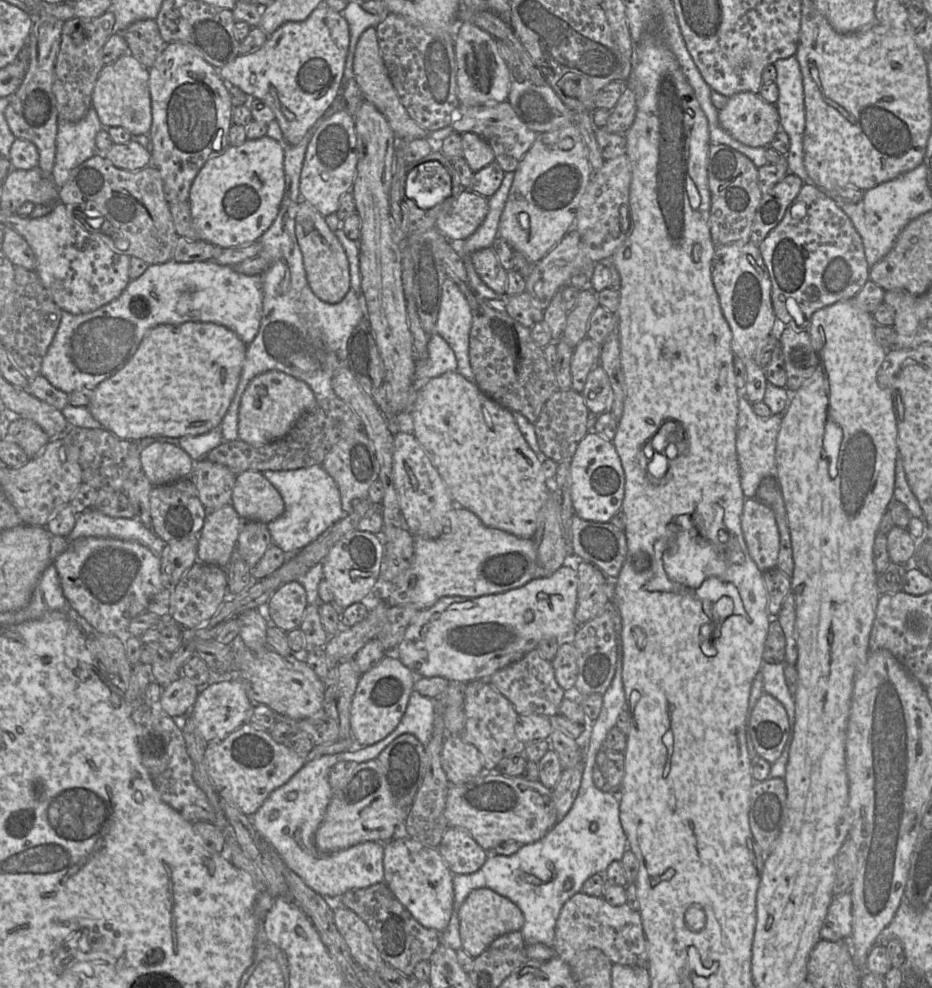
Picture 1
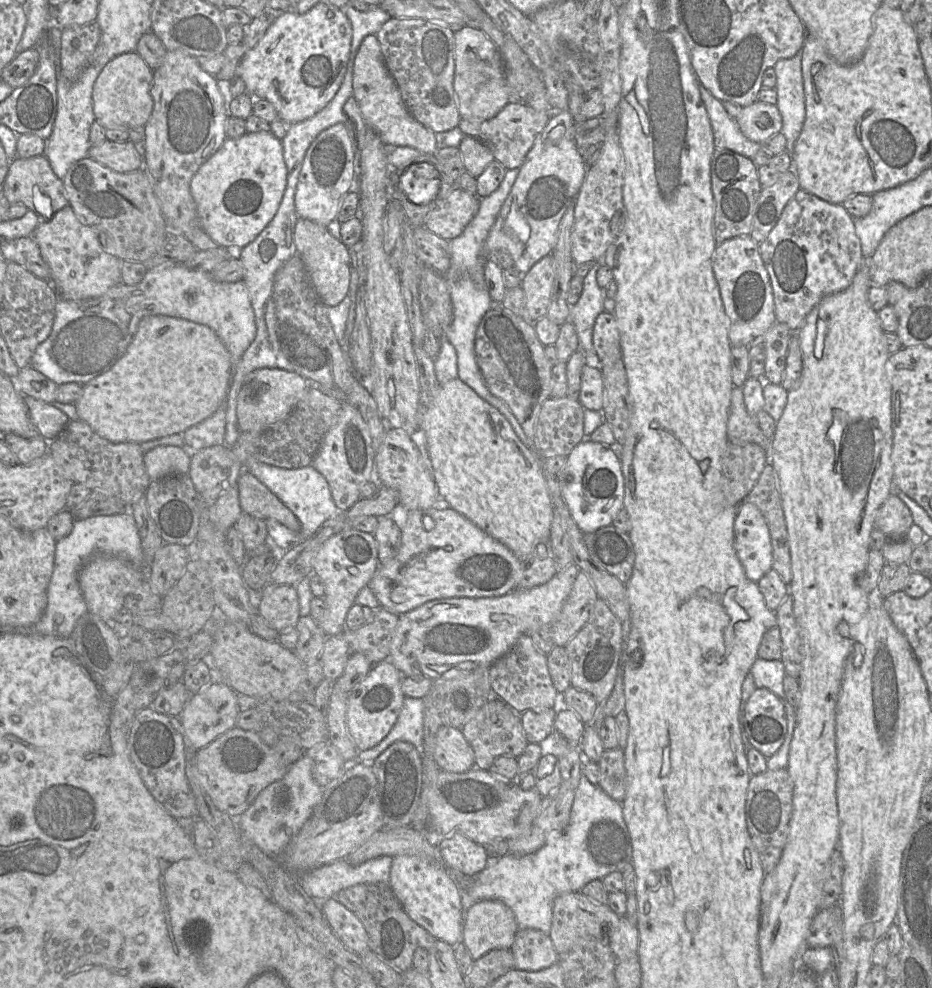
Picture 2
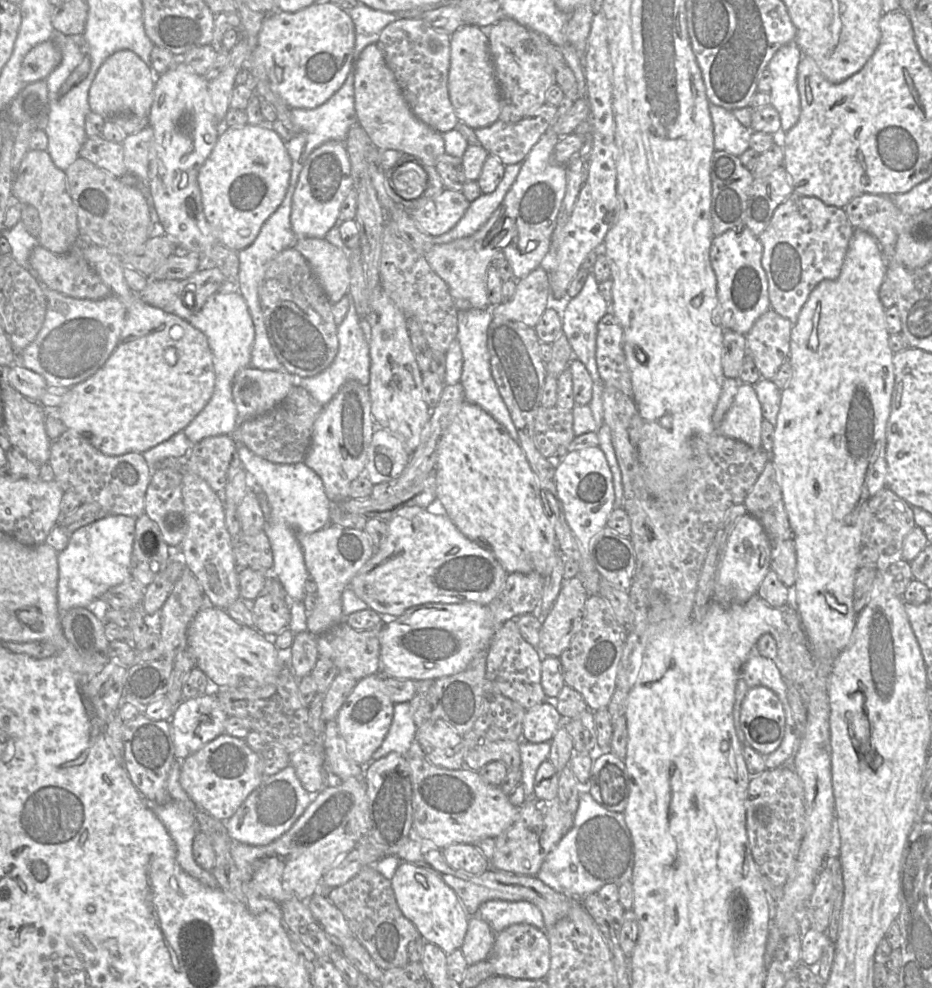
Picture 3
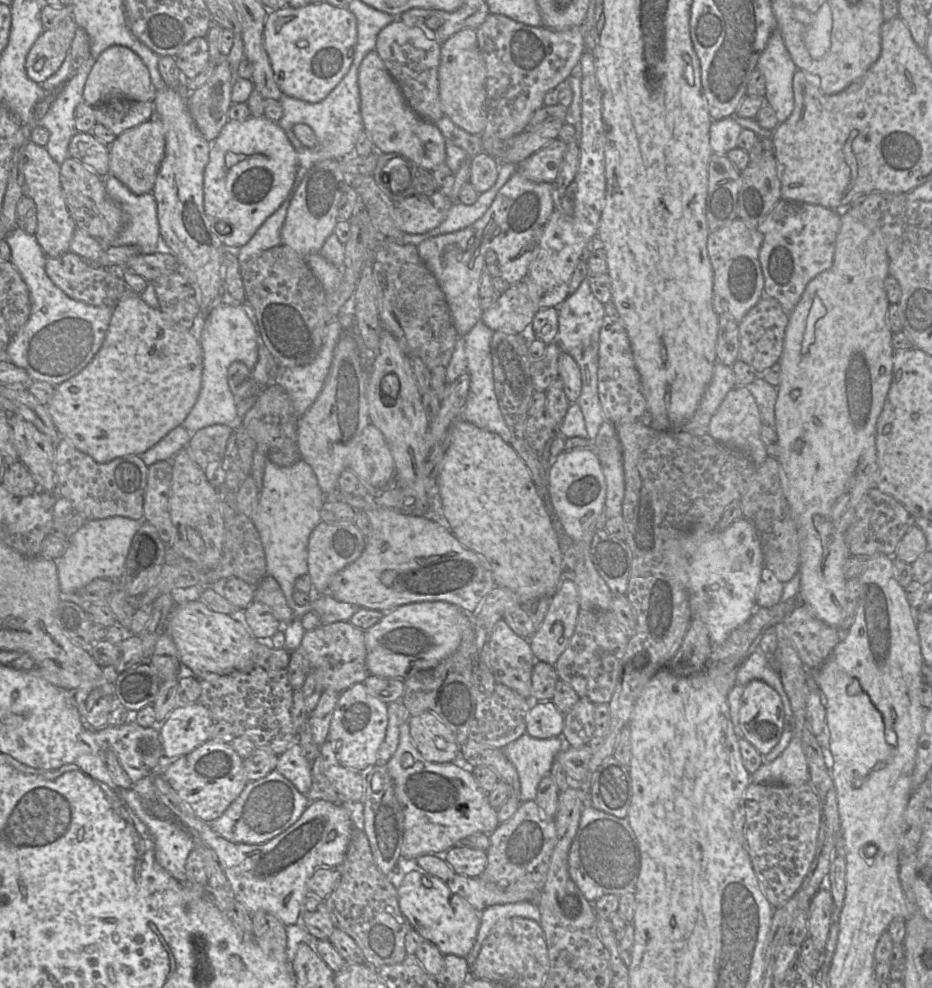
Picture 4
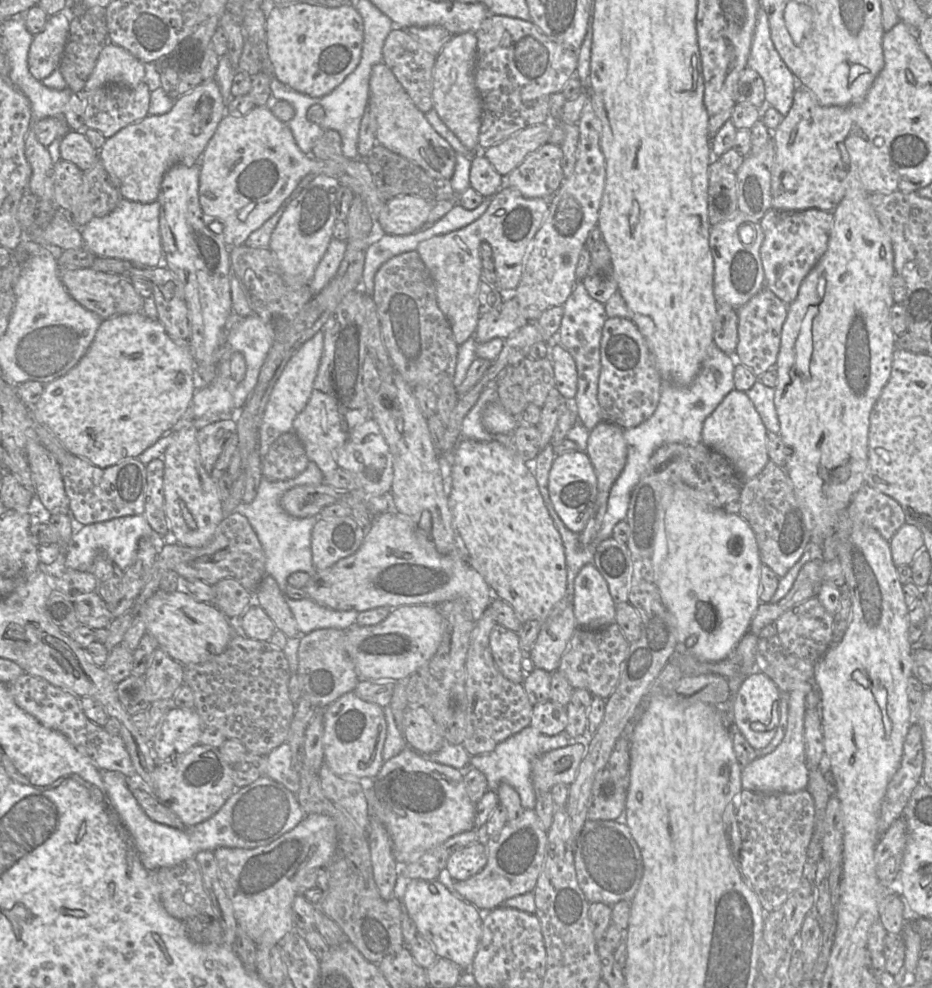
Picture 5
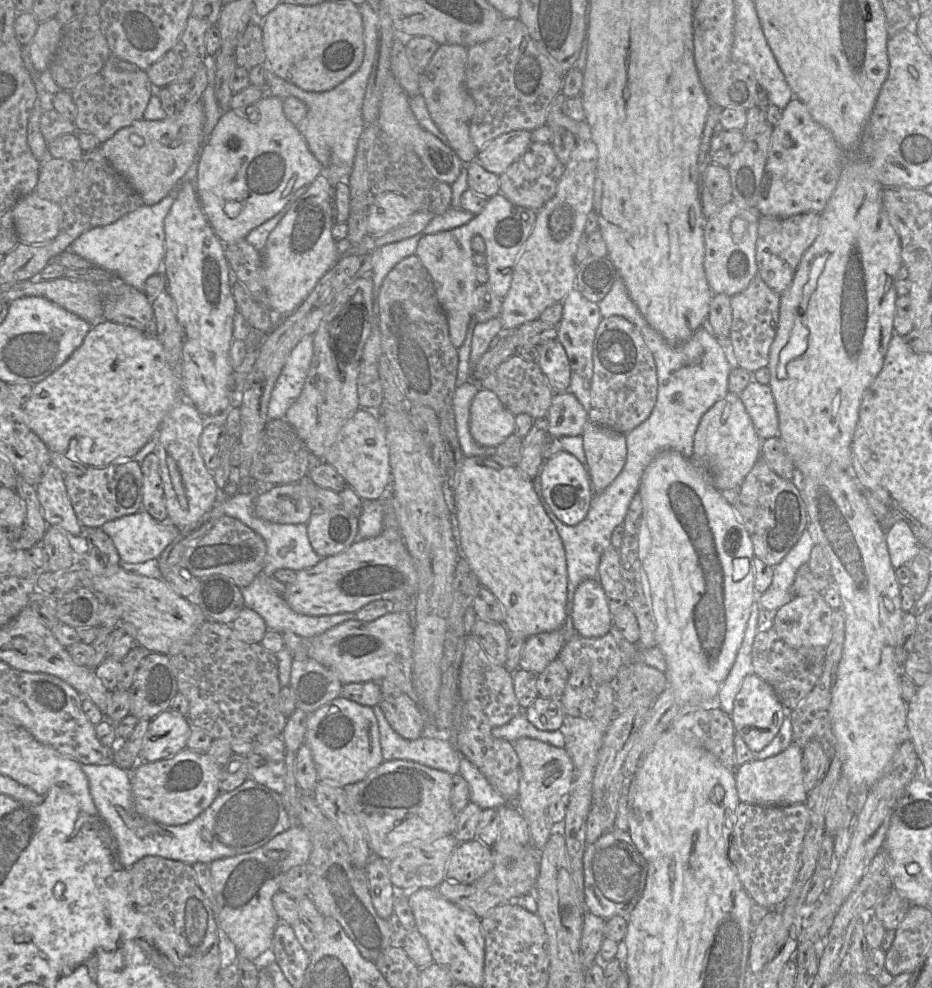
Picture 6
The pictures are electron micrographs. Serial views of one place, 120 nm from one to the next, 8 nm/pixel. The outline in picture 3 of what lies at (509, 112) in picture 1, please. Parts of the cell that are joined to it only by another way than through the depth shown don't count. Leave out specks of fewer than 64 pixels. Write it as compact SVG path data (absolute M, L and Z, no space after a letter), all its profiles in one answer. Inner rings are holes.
M544 103L530 115L516 123L506 123L497 120L490 126L474 129L478 143L490 154L500 159L506 166L522 163L533 146L539 141L546 130L551 127L556 119L557 107Z

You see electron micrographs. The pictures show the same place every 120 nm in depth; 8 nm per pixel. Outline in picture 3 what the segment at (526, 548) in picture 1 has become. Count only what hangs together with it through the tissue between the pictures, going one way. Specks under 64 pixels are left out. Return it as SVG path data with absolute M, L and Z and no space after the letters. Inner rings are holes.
M421 510L412 517L395 516L387 521L386 540L349 584L355 595L380 616L399 617L406 610L426 603L475 602L488 605L501 591L508 573L494 555L462 534L448 516Z

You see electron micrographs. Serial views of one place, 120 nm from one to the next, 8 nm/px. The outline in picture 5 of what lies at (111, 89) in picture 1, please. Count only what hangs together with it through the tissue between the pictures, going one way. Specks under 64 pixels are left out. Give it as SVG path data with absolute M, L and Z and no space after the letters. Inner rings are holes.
M107 43L83 91L92 91L107 84L121 84L135 88L145 80L145 67L126 49Z

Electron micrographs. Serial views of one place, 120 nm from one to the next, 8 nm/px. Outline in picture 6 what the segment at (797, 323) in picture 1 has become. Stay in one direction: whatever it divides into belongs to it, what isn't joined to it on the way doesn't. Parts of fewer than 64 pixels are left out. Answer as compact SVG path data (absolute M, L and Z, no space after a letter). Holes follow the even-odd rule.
M807 212L788 218L761 216L756 241L758 275L778 295L791 285L795 272L807 249L820 232L820 213Z

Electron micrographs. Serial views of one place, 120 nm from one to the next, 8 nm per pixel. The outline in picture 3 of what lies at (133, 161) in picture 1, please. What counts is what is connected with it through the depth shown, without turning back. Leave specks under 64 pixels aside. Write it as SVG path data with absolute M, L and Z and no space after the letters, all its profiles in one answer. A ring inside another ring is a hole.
M103 136L88 137L79 151L79 156L115 177L119 178L128 173L122 143L109 141Z

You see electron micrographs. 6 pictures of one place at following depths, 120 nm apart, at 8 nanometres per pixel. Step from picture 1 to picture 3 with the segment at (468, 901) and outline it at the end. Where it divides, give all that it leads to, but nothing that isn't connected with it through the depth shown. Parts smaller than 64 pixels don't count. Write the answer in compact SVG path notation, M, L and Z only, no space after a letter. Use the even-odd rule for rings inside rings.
M477 915L469 917L461 951L468 966L486 960L491 955L496 933Z

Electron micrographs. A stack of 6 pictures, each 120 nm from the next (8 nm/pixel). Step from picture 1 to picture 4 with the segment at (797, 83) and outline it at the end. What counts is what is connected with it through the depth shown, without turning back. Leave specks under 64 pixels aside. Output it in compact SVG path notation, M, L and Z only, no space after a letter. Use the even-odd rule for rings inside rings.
M778 29L771 34L756 70L765 78L765 102L774 109L779 123L786 121L794 109L793 77L797 67Z

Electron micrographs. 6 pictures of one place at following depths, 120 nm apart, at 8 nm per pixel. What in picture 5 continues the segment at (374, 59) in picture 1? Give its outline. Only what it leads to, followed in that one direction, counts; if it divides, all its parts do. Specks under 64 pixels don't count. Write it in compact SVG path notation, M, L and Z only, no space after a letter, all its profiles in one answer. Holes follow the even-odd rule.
M382 61L375 64L369 80L369 109L376 119L376 143L421 167L433 179L451 179L455 170L456 152L431 126L413 103L392 71Z

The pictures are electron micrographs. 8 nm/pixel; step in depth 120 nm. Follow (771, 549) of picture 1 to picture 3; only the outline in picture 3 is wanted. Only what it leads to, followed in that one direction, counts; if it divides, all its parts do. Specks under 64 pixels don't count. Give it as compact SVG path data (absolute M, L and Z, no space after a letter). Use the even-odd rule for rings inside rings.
M746 513L740 517L721 553L713 600L724 606L743 604L753 595L770 569L770 542L762 524Z

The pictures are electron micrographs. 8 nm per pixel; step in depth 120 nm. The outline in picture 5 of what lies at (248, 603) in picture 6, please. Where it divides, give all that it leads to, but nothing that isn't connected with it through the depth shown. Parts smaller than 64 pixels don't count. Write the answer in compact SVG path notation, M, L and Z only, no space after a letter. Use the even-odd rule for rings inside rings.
M284 593L284 599L297 622L301 635L325 628L348 630L356 624L356 618L359 614L353 610L329 609L317 604L309 597L302 600L292 600Z

